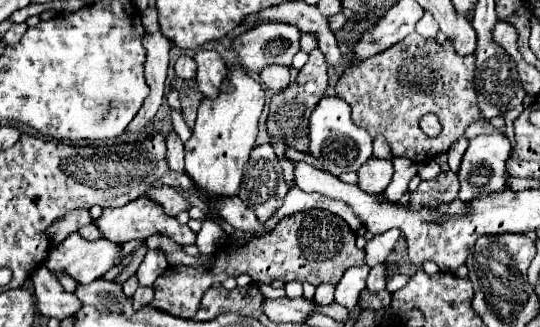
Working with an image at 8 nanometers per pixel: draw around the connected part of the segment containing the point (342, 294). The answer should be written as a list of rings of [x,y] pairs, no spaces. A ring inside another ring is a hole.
[[[366,264],[358,268],[350,268],[336,286],[336,302],[350,310],[358,302],[360,292],[366,288],[368,272],[370,272],[370,266]]]

